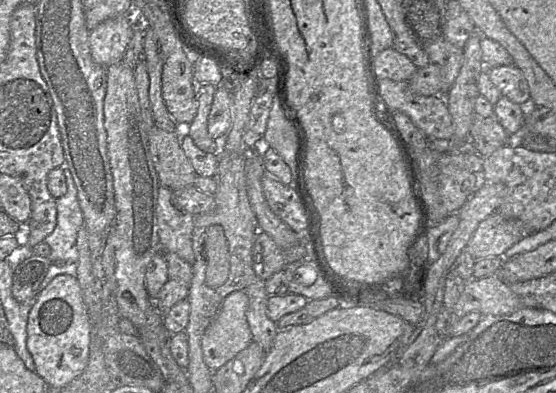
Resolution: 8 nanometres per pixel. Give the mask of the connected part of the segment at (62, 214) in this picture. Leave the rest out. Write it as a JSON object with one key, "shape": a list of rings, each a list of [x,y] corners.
{"shape":[[[66,165],[62,168],[66,177],[67,191],[56,199],[56,226],[43,241],[51,248],[50,266],[39,287],[39,292],[58,275],[67,274],[77,277],[79,255],[76,241],[78,232],[84,224],[84,216],[72,173]]]}

